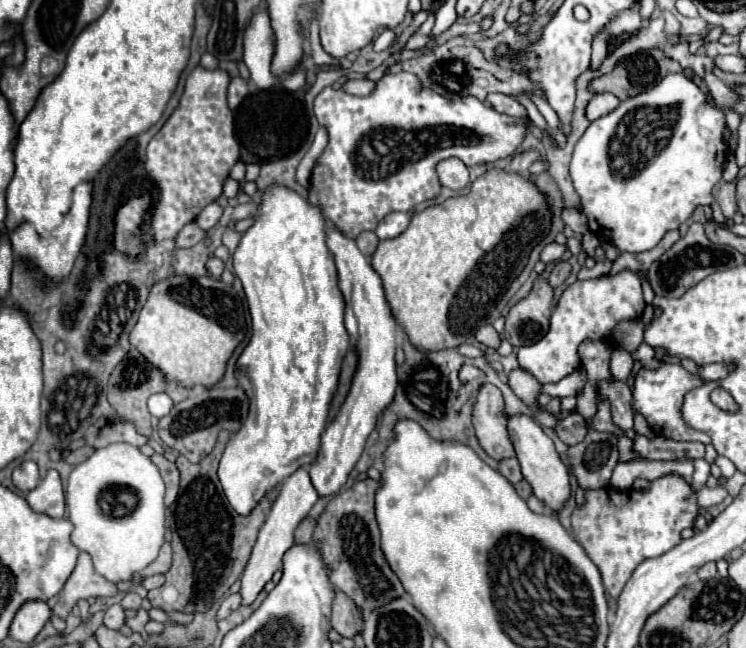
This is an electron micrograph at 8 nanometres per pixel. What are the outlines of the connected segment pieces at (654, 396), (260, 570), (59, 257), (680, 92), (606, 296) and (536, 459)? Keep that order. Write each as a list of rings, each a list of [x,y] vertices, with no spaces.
[[[661,363],[661,367],[657,367],[657,369],[643,367],[635,375],[631,409],[647,419],[647,423],[651,425],[655,435],[661,435],[661,437],[667,437],[673,441],[701,441],[703,445],[709,445],[711,443],[709,435],[687,427],[681,417],[681,405],[683,405],[685,393],[689,393],[691,389],[695,389],[699,385],[703,385],[703,381],[699,377],[695,377],[693,373],[685,371],[679,363]]]
[[[299,469],[295,471],[291,477],[287,477],[275,495],[275,501],[271,503],[271,509],[265,517],[265,523],[259,529],[253,553],[249,557],[249,563],[241,575],[241,595],[243,595],[243,605],[251,605],[255,601],[255,597],[259,595],[259,591],[263,589],[263,585],[267,581],[271,581],[273,573],[277,569],[281,569],[281,559],[285,555],[285,551],[293,545],[293,531],[297,529],[297,525],[307,517],[307,513],[311,511],[311,507],[317,503],[319,495],[311,485],[309,473],[307,469]]]
[[[81,183],[79,187],[75,187],[75,193],[73,193],[73,207],[71,211],[67,213],[65,221],[53,231],[53,235],[49,239],[41,239],[35,229],[25,223],[25,225],[19,225],[13,233],[11,233],[11,245],[13,245],[13,251],[19,255],[19,257],[31,257],[33,259],[33,265],[39,267],[51,281],[61,281],[65,279],[71,269],[73,269],[73,263],[83,247],[83,241],[85,241],[85,235],[87,235],[87,221],[89,221],[89,209],[91,209],[91,189],[93,185],[91,183]]]
[[[667,73],[657,85],[653,85],[653,89],[647,89],[645,93],[639,93],[637,97],[627,97],[625,101],[619,103],[617,109],[613,109],[611,113],[595,119],[587,131],[583,133],[583,137],[577,141],[575,145],[575,153],[573,153],[573,159],[571,159],[571,179],[573,179],[573,185],[575,185],[575,191],[579,193],[581,197],[581,211],[587,215],[589,219],[589,229],[601,239],[601,241],[607,241],[607,243],[613,243],[617,247],[619,253],[641,253],[641,251],[647,251],[647,249],[653,249],[667,231],[671,229],[679,229],[679,225],[683,221],[687,221],[691,217],[691,213],[695,211],[695,207],[699,205],[709,205],[713,211],[715,211],[715,221],[719,224],[726,224],[727,219],[725,215],[721,213],[721,207],[719,203],[713,199],[711,191],[713,191],[713,185],[717,185],[721,181],[721,173],[723,173],[723,163],[727,159],[727,153],[729,153],[729,147],[725,143],[725,127],[727,127],[727,121],[725,121],[725,111],[711,105],[705,97],[705,93],[685,75],[685,73]]]
[[[621,271],[617,275],[605,275],[605,277],[589,279],[589,281],[577,281],[563,291],[557,307],[553,309],[551,327],[547,335],[539,343],[519,349],[517,353],[519,365],[521,369],[529,371],[543,383],[559,381],[581,365],[577,355],[577,347],[581,341],[585,339],[609,341],[611,329],[619,321],[637,319],[641,317],[643,309],[645,309],[645,301],[641,293],[641,281],[631,271]]]
[[[509,415],[507,417],[507,431],[511,437],[511,443],[517,453],[517,461],[521,465],[523,477],[533,487],[533,493],[547,505],[549,511],[559,511],[563,503],[569,499],[571,485],[569,485],[569,473],[563,461],[559,459],[553,441],[547,437],[547,433],[541,429],[539,423],[535,423],[529,415]]]

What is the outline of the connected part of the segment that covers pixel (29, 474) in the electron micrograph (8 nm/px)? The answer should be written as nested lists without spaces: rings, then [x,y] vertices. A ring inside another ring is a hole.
[[[23,461],[19,467],[13,471],[13,485],[19,491],[31,491],[39,483],[39,469],[35,461]]]

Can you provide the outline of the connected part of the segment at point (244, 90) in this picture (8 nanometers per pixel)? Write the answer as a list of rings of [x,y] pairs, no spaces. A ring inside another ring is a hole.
[[[241,77],[231,79],[229,89],[227,89],[227,103],[229,103],[229,109],[235,111],[235,109],[239,107],[239,103],[245,99],[247,93],[249,93],[249,81],[245,81],[245,79],[241,79]]]

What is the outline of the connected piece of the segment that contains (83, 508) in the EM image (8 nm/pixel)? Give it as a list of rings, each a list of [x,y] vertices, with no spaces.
[[[113,443],[103,449],[97,449],[87,461],[79,463],[67,483],[65,501],[69,519],[75,525],[71,541],[93,557],[95,571],[101,573],[111,583],[129,581],[133,573],[143,571],[151,561],[155,561],[159,547],[163,545],[165,535],[165,505],[163,505],[165,485],[159,475],[159,469],[145,457],[137,447],[129,443]]]

